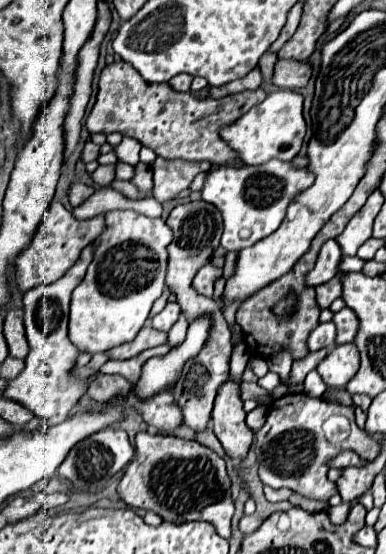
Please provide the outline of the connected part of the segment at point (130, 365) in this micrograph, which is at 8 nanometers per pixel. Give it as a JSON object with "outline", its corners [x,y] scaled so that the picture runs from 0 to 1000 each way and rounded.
{"outline":[[[420,621],[420,625],[399,625],[389,632],[373,632],[368,639],[347,643],[347,646],[332,646],[332,650],[280,650],[259,671],[269,675],[316,675],[332,690],[347,690],[358,679],[363,679],[363,664],[368,657],[394,646],[394,643],[409,643],[409,639],[430,639],[430,632],[440,632],[435,621]]]}

